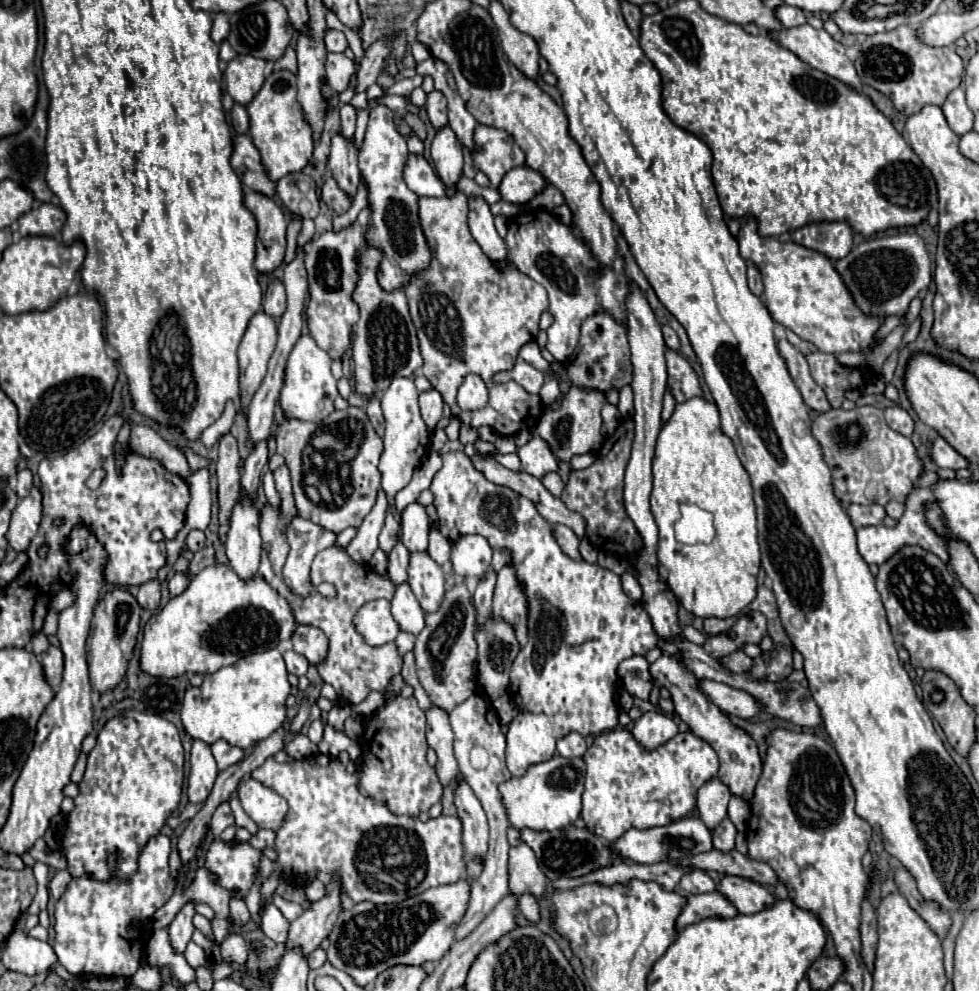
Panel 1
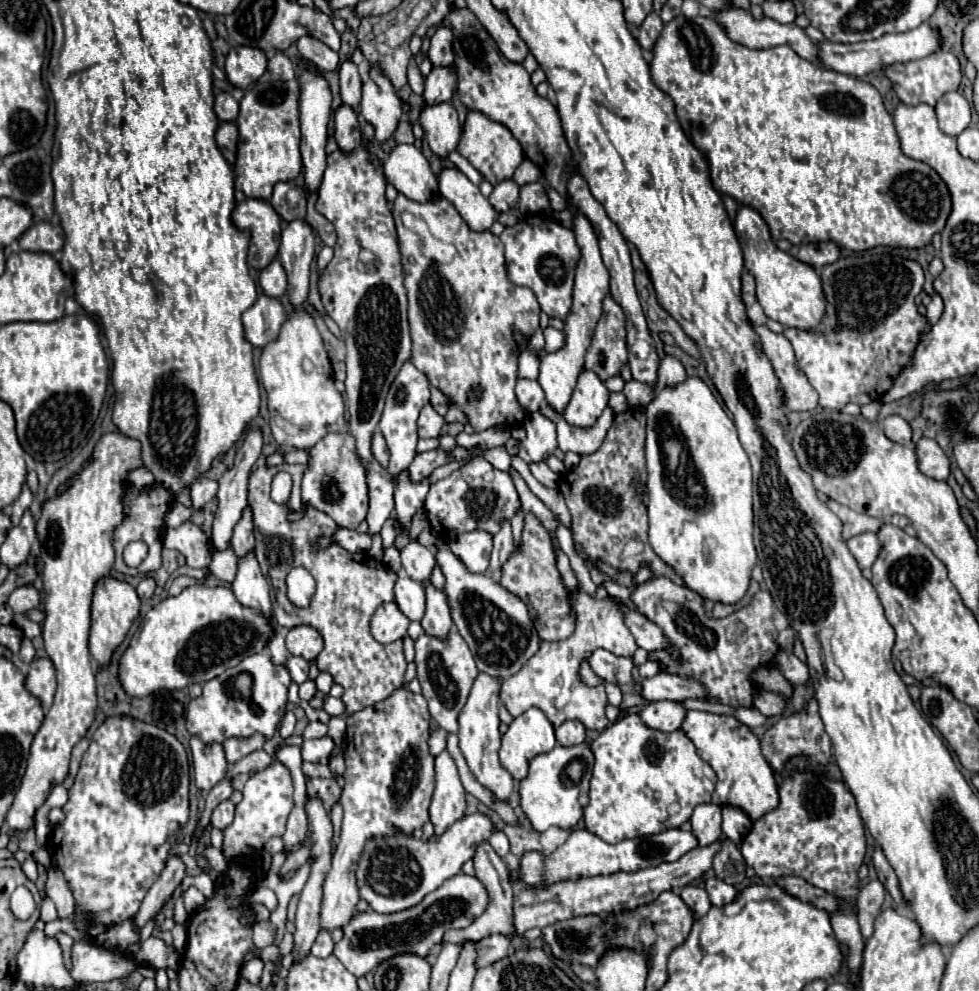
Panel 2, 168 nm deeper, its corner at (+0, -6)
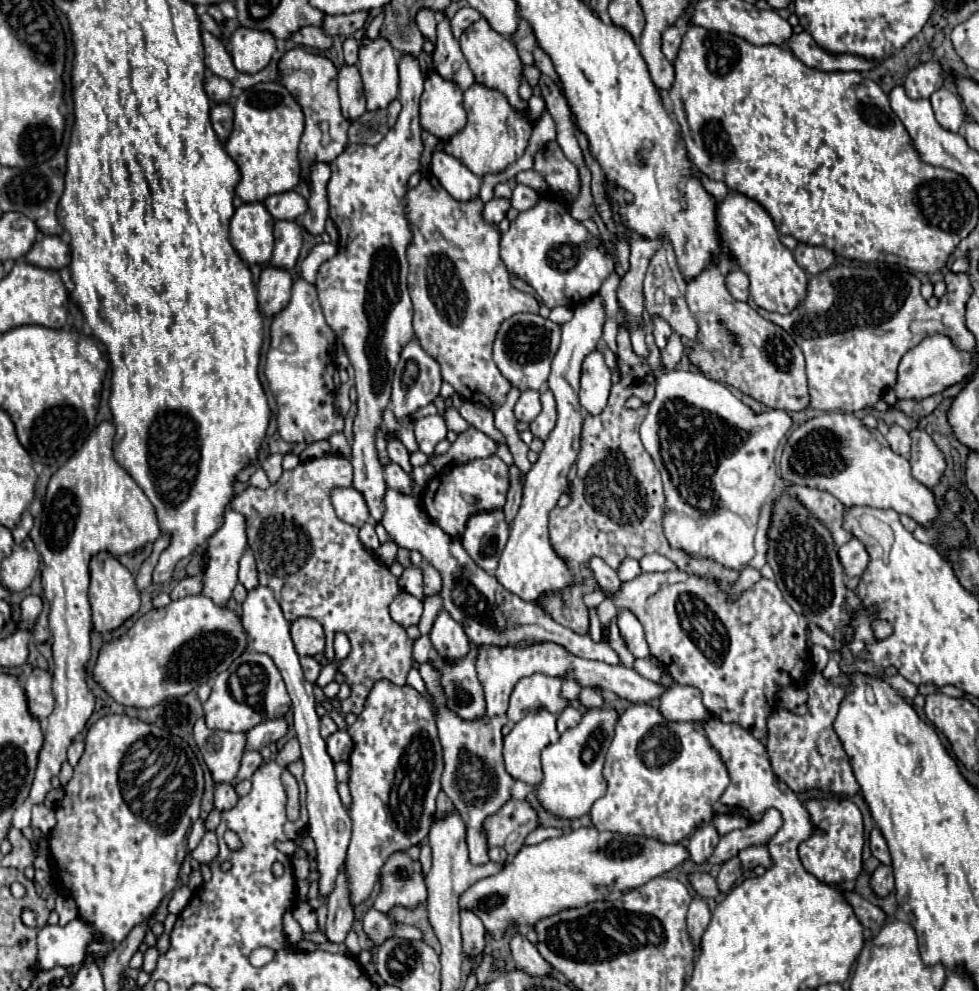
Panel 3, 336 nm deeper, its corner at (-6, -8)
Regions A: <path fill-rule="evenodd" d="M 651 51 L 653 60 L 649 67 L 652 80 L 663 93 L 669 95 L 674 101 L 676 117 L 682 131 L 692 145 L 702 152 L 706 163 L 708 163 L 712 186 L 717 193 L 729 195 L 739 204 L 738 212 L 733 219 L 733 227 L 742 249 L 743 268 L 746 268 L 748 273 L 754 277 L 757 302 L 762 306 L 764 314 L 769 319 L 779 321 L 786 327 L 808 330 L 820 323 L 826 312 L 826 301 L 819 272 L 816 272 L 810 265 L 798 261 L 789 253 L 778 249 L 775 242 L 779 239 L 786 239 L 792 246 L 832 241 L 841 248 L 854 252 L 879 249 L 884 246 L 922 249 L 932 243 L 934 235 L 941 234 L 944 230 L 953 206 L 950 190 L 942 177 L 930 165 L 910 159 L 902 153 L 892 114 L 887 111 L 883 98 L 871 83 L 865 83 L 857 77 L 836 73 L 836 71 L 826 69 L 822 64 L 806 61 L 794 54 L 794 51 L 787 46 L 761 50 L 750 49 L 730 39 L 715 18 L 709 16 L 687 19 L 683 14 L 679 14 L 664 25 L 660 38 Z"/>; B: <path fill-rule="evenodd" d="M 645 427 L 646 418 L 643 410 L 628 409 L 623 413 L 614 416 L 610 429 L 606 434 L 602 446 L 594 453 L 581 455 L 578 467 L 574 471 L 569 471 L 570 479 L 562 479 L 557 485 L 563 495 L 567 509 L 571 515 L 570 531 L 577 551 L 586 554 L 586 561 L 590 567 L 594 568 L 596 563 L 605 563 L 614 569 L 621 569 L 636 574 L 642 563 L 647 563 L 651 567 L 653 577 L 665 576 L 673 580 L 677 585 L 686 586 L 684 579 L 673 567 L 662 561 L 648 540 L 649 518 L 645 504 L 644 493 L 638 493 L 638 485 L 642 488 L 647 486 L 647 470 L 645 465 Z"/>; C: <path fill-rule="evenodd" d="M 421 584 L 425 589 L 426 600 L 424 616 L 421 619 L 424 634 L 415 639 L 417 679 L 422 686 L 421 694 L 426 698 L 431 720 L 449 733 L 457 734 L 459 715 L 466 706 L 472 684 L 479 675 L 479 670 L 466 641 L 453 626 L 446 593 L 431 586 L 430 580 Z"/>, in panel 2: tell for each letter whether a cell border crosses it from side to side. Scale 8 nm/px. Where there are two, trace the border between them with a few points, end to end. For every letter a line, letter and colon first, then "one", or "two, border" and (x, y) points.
A: two, border (739, 205), (751, 206), (762, 217), (768, 227), (771, 238), (775, 241)
B: one
C: two, border (453, 628), (444, 638), (424, 634)

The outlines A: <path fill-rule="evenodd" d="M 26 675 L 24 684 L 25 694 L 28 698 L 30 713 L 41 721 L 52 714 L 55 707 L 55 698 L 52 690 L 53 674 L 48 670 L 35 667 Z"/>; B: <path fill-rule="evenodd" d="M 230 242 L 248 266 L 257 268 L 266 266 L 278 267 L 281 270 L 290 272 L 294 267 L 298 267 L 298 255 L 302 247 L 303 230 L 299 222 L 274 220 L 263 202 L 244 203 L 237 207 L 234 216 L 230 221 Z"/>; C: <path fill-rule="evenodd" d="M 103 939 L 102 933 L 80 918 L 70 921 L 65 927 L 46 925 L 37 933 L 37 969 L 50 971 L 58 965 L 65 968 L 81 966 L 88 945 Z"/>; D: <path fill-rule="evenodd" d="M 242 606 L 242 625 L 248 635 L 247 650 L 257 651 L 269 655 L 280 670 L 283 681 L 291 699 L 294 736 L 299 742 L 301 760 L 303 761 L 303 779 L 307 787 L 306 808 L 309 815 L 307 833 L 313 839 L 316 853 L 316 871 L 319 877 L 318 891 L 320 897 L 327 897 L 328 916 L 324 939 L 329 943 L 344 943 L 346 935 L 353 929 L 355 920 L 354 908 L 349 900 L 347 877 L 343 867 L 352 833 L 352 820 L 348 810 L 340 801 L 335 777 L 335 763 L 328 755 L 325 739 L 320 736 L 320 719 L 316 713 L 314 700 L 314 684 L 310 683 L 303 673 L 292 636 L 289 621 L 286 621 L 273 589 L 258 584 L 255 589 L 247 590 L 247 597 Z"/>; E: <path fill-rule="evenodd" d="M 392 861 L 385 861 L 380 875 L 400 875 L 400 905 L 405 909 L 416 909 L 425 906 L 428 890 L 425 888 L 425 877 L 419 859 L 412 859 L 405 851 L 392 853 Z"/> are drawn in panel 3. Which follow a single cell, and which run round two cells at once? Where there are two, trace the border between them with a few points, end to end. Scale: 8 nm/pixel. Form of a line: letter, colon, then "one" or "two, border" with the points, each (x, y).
A: one
B: two, border (275, 220), (272, 225), (273, 249), (268, 263)
C: one
D: two, border (342, 865), (339, 868), (335, 878), (335, 886), (329, 897)
E: one

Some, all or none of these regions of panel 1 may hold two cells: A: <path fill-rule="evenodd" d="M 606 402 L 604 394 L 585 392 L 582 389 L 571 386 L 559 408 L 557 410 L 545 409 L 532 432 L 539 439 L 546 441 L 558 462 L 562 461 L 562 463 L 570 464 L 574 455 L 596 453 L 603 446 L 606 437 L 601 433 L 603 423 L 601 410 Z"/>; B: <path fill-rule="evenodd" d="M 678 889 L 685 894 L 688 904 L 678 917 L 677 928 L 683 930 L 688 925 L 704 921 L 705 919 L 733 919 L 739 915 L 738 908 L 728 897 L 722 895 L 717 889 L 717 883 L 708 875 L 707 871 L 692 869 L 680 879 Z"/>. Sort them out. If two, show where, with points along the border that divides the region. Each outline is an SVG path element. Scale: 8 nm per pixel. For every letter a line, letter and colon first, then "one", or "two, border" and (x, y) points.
A: one
B: two, border (716, 889), (709, 892), (685, 894)

